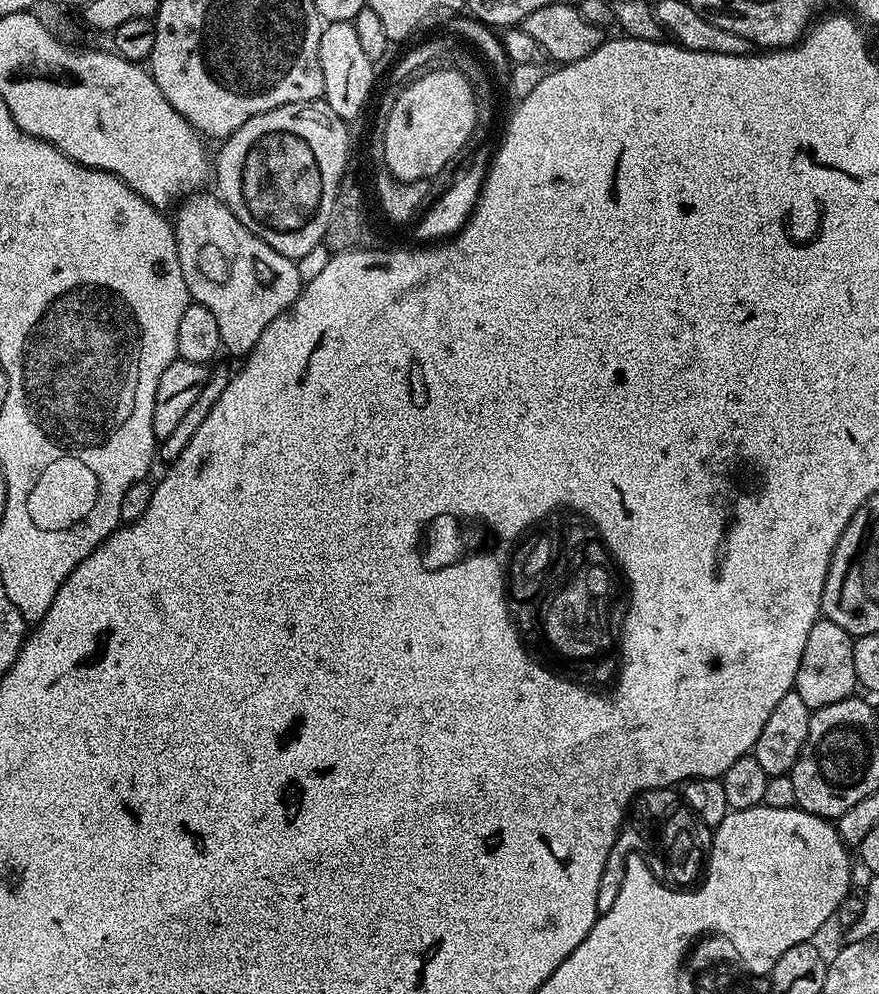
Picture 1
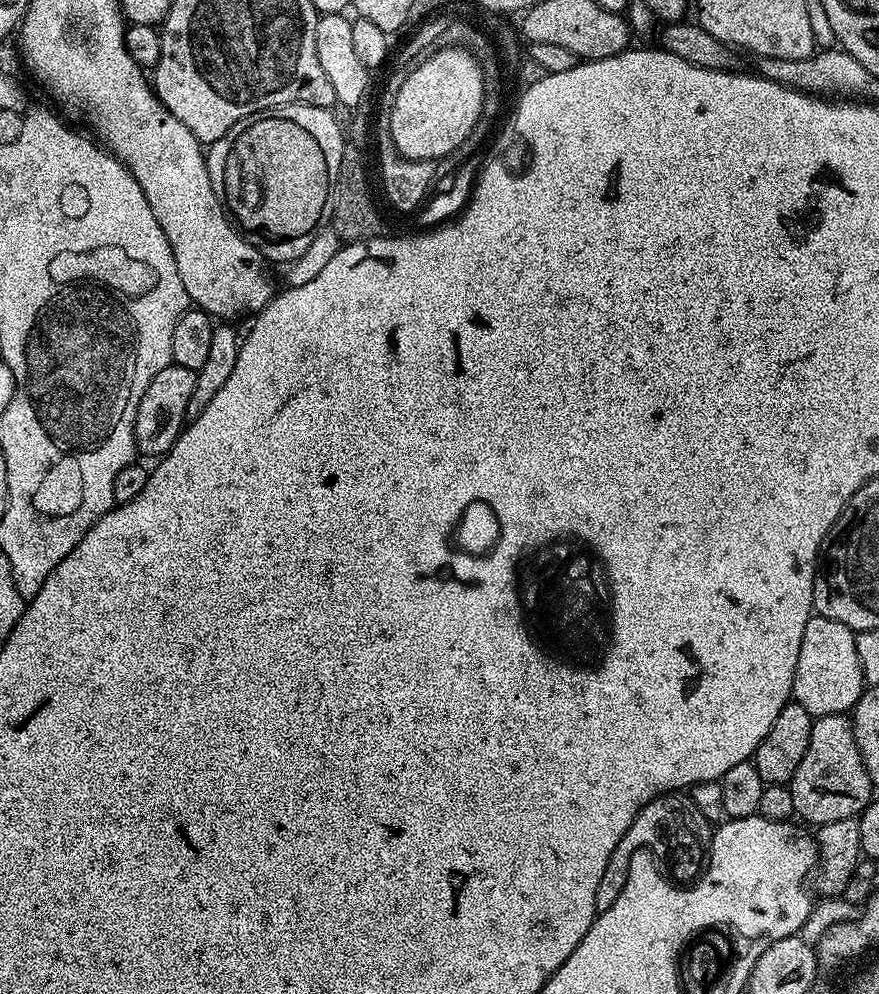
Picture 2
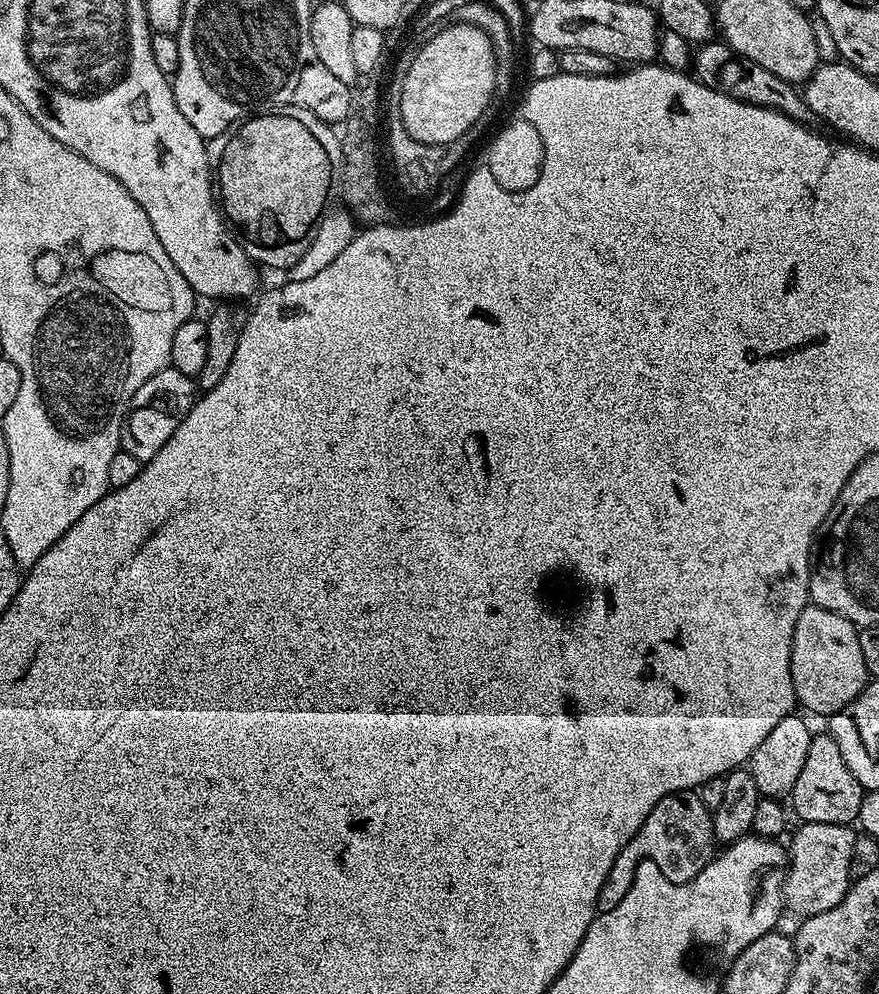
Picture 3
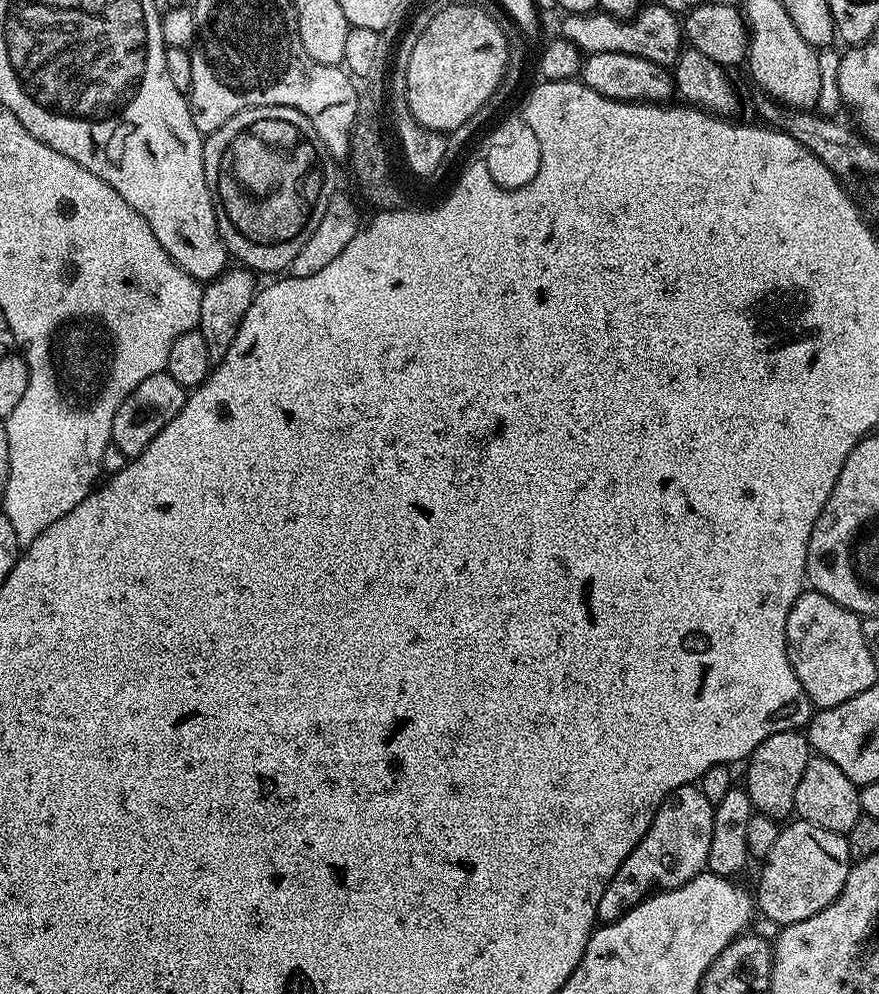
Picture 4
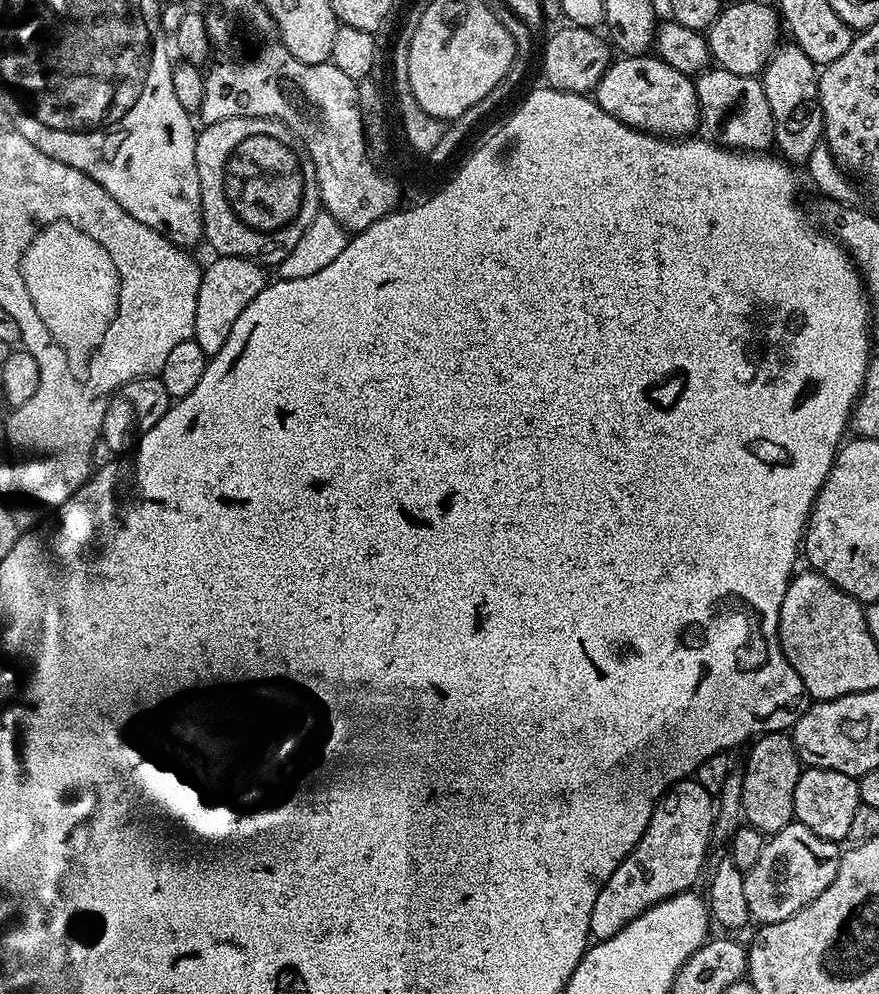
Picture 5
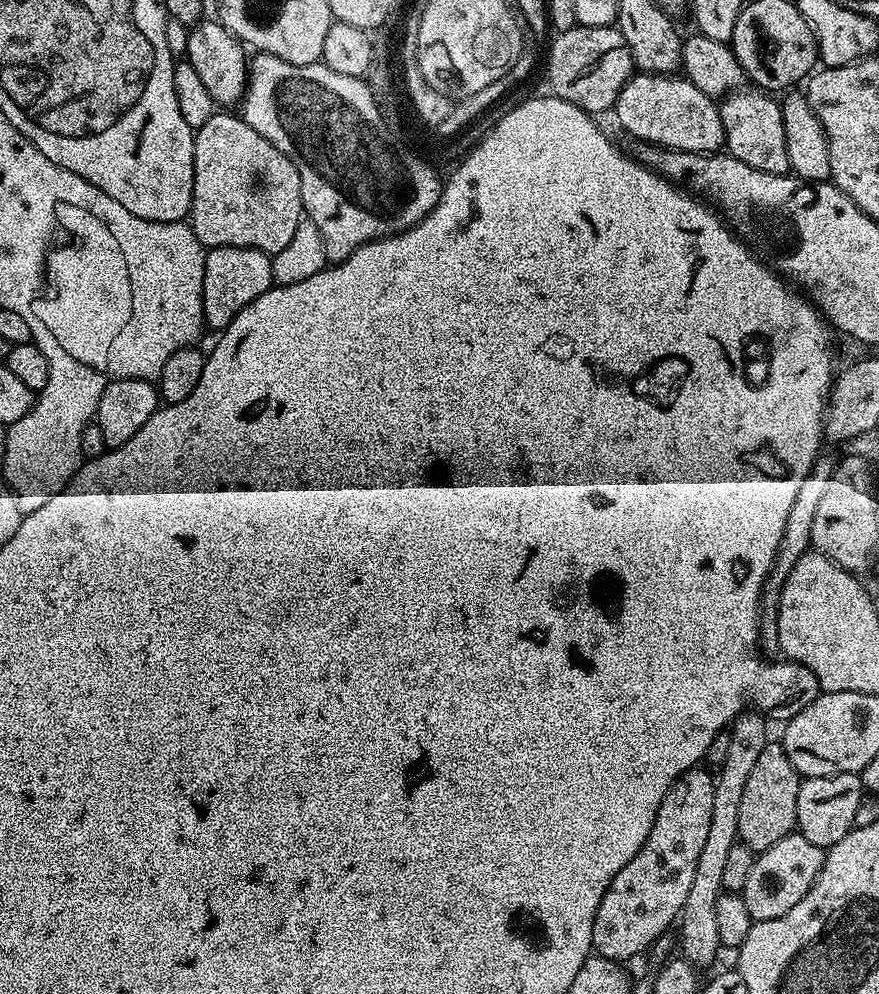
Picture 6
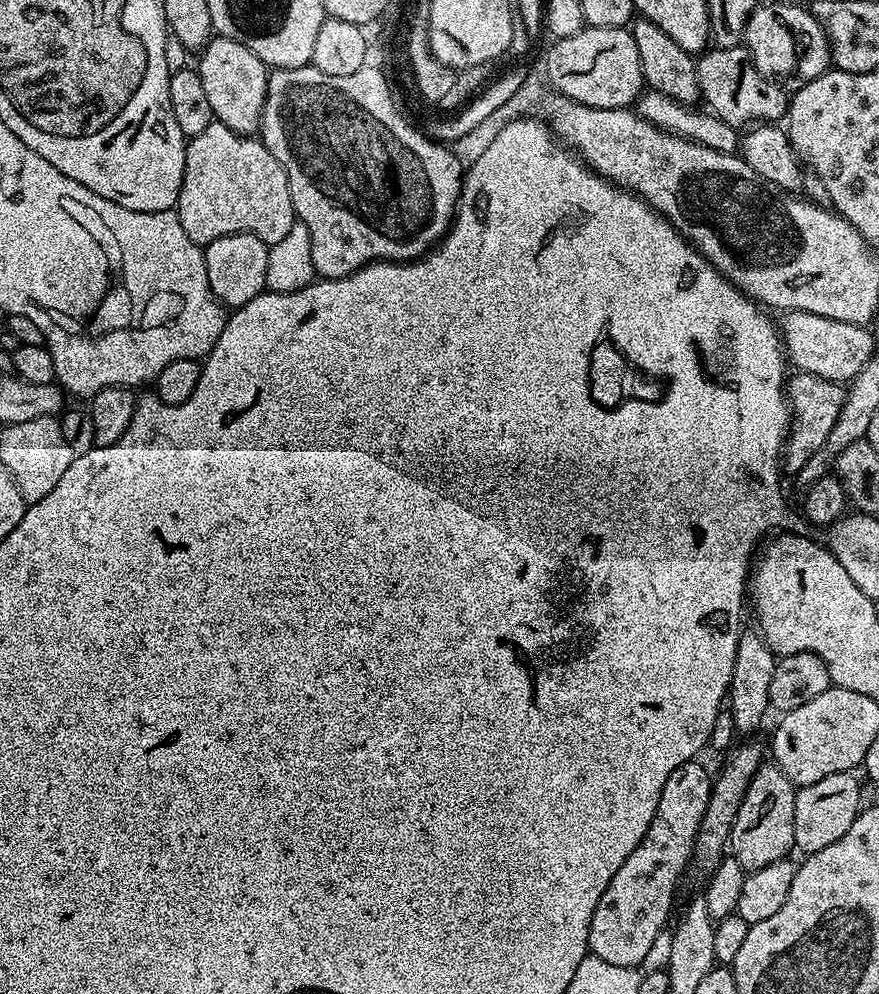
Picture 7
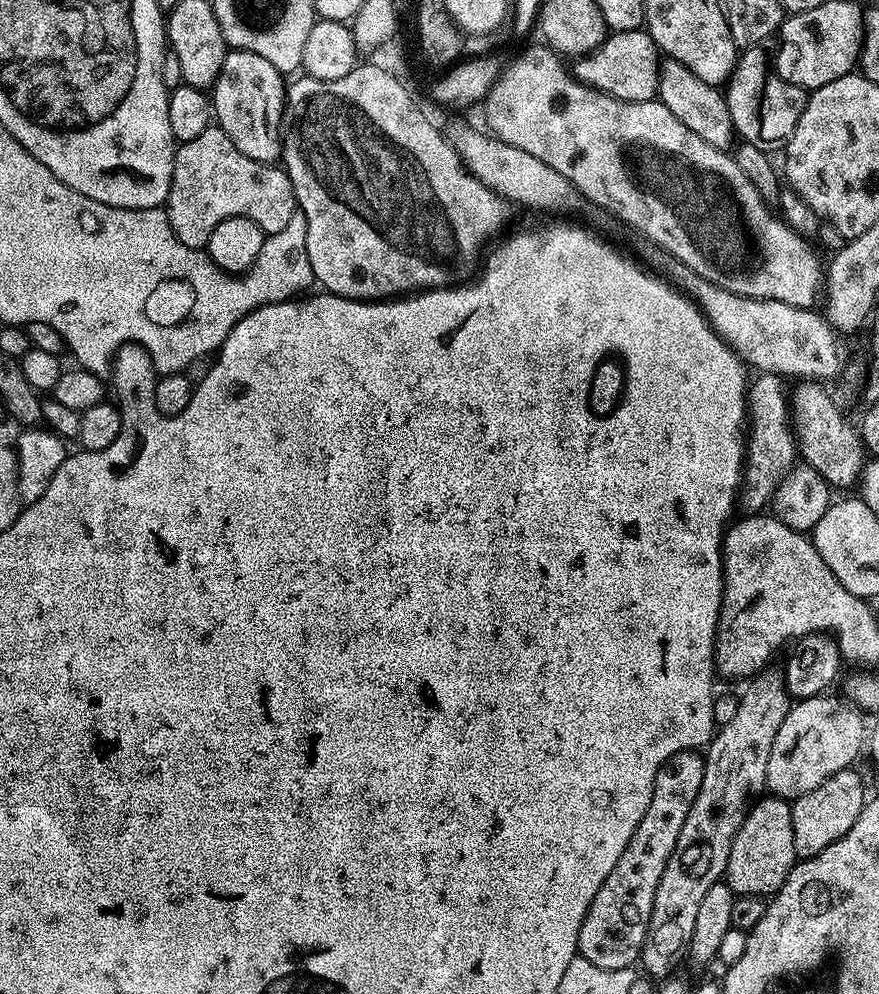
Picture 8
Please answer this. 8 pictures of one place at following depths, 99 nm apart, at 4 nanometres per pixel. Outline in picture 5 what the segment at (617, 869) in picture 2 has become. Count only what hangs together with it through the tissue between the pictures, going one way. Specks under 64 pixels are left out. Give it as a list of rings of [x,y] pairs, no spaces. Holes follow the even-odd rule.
[[[694,778],[673,784],[656,803],[654,814],[632,853],[610,874],[606,886],[602,886],[598,902],[594,902],[594,914],[590,914],[591,939],[614,938],[614,934],[655,904],[689,891],[704,868],[708,843],[713,843],[713,819],[713,793],[707,792]]]

